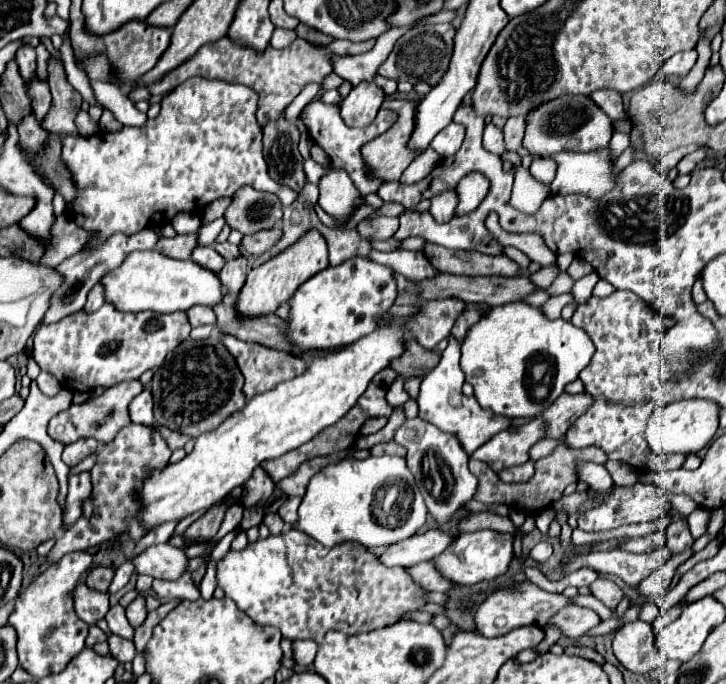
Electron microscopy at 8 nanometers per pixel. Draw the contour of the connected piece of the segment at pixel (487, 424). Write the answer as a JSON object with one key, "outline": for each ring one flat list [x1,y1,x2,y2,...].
{"outline":[[449,336,449,346,441,352,441,362,439,366,429,372,419,386,419,418,435,424,439,430,443,432,451,432,457,436,459,444,463,444,463,450,471,456,471,452,475,452,481,444,485,444,487,440,491,440,497,432,507,430,509,428,509,418,505,416,495,416,491,414,491,410,485,410,479,406,479,402,473,396,463,396,461,386,465,382,465,374,459,366,459,358,461,358,461,344]]}

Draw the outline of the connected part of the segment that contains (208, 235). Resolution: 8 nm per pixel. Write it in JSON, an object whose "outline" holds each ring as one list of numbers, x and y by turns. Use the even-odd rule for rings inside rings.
{"outline":[[217,218,215,222,211,222,211,224,207,224,207,226,201,226,201,228,199,228,199,244,201,244,201,246,213,244,215,236,221,232,223,226,225,226,225,218]]}

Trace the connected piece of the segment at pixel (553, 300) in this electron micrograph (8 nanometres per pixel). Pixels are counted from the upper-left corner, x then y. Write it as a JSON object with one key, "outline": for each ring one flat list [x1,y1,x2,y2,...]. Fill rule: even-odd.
{"outline":[[570,293,551,296,541,309,548,319,554,320,561,316,562,309,571,302,574,303,574,300]]}

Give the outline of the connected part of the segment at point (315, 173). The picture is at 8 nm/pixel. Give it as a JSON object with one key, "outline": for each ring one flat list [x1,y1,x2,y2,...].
{"outline":[[309,158,309,160,305,160,305,174,307,174,307,180,309,180,309,182,319,184,319,180,327,174,327,168]]}

